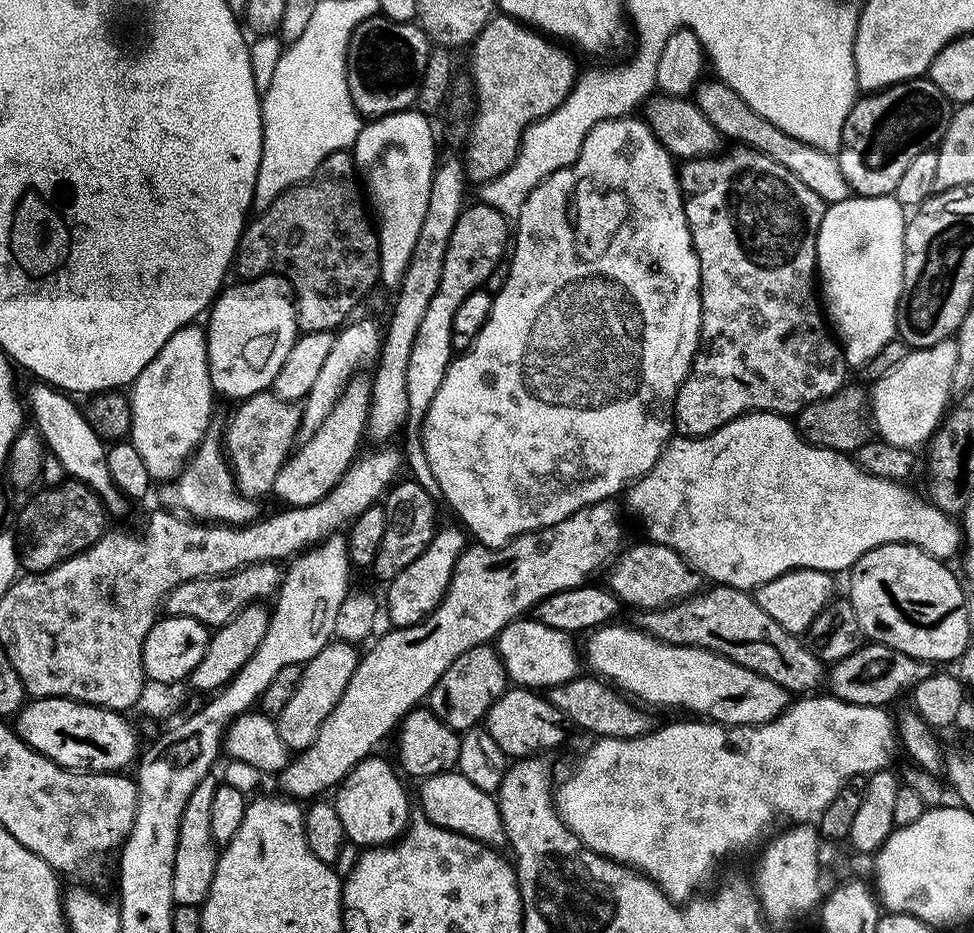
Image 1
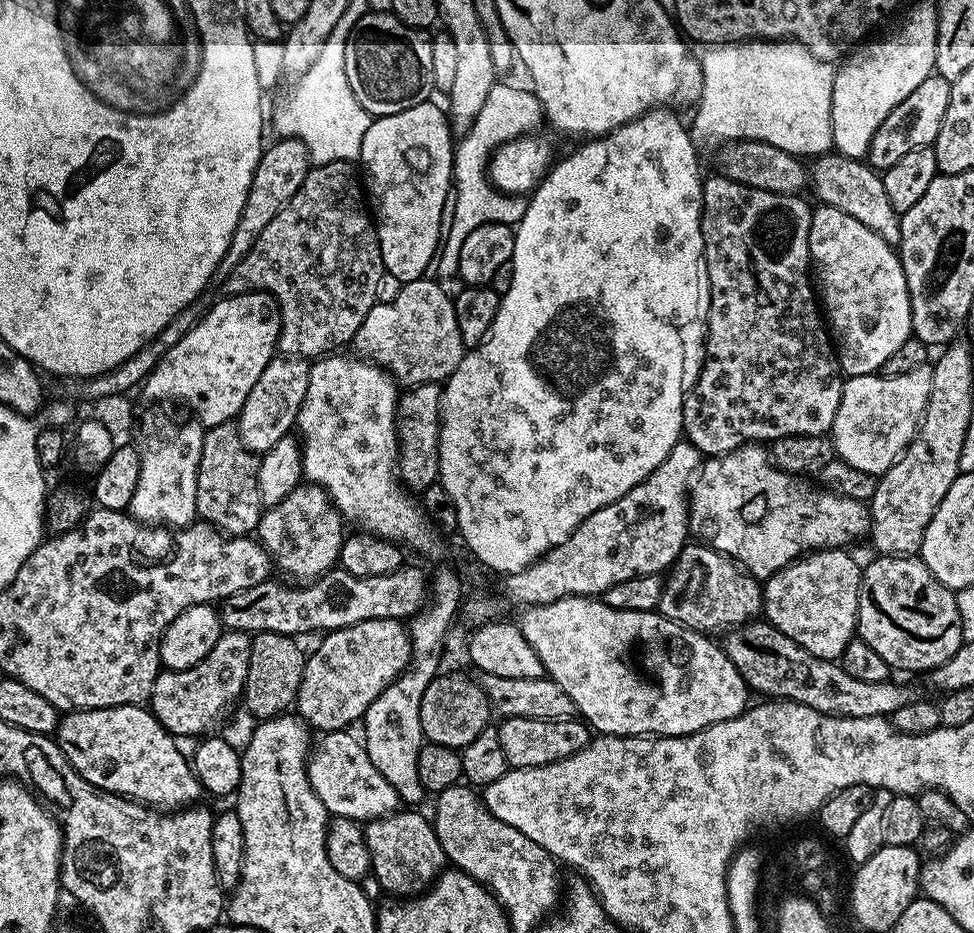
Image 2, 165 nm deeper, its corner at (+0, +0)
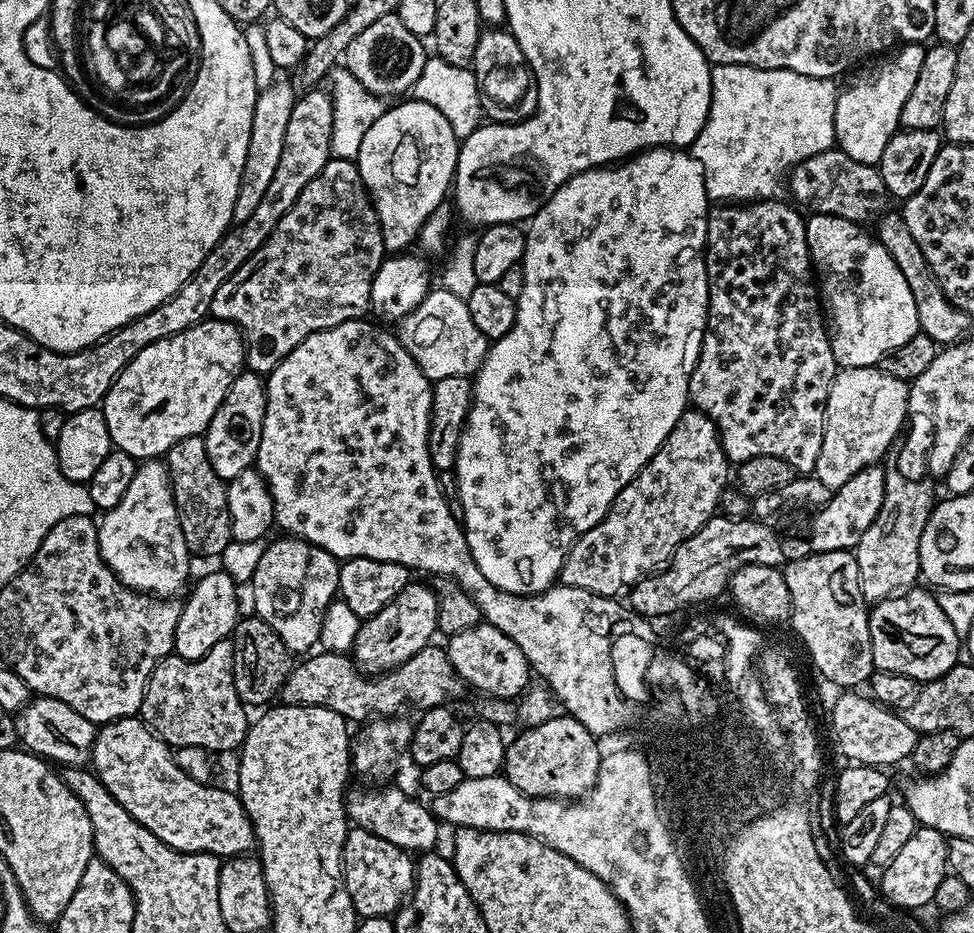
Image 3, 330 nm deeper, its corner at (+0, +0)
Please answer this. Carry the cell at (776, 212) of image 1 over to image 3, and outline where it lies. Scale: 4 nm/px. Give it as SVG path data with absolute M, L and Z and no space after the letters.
M777 198L755 202L724 202L713 207L708 213L708 243L704 253L704 265L708 271L708 329L704 332L700 357L688 383L688 398L695 411L706 414L716 423L716 429L720 432L720 444L729 461L739 462L759 456L782 458L790 462L790 466L795 468L797 473L812 474L816 471L818 454L822 450L826 402L830 398L830 386L834 382L838 367L834 354L831 353L826 316L822 311L817 285L814 283L814 272L810 267L808 239L804 229L805 217L800 217L791 203L783 204L782 201L783 199Z

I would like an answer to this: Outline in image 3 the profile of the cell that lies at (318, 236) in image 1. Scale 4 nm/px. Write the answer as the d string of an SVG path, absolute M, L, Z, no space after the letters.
M329 158L326 166L322 166L319 174L314 178L310 178L310 182L306 182L306 190L302 190L302 194L298 194L294 206L290 206L290 210L286 210L286 214L282 214L278 226L274 226L274 230L268 235L263 246L246 262L242 262L242 266L238 266L238 271L232 277L226 278L226 282L222 282L222 287L218 289L218 294L214 294L212 299L211 319L225 320L235 324L243 332L244 347L246 349L244 362L247 371L259 372L261 374L273 372L278 366L278 362L282 358L286 358L286 354L290 354L290 350L294 350L294 346L302 346L302 342L306 342L306 338L310 338L310 334L369 315L372 303L370 290L374 286L374 274L378 274L380 263L385 258L386 249L384 239L382 238L382 230L380 229L380 219L376 213L376 207L372 205L372 197L369 196L367 188L364 187L362 174L356 169L355 163L351 160Z

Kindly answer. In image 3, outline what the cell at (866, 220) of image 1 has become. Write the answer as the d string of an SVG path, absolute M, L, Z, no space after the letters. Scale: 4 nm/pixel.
M812 214L804 225L808 239L808 255L818 277L818 288L822 293L822 304L826 309L829 325L831 353L839 369L875 367L885 354L902 346L903 342L920 331L918 310L914 306L914 294L902 278L902 270L890 258L890 254L880 245L875 235L867 236L861 225L837 216Z

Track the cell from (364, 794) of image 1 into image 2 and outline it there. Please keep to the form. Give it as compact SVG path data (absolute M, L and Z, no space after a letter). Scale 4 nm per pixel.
M397 810L391 816L381 816L378 820L369 820L363 825L366 846L370 850L370 872L376 876L381 889L392 898L412 898L431 888L437 876L446 868L446 857L442 850L442 842L438 842L438 834L432 827L432 821L420 810Z

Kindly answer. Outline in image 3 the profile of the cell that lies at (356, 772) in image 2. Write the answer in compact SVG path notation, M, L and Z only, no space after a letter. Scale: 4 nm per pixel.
M392 786L364 787L368 788L354 789L355 787L353 787L346 796L348 818L355 827L370 830L374 834L378 834L378 838L386 838L386 842L394 842L394 846L404 849L409 854L423 854L433 851L437 847L436 839L440 836L442 824L441 821L436 819L435 814L432 813L431 807L427 803L419 804L414 797L407 796L400 788L388 788Z

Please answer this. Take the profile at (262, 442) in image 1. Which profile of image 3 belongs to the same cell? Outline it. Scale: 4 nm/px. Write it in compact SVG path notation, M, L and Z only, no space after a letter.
M203 435L191 436L176 443L166 453L166 463L189 553L193 557L218 558L233 540L232 522L228 514L228 489L227 483L209 462Z

